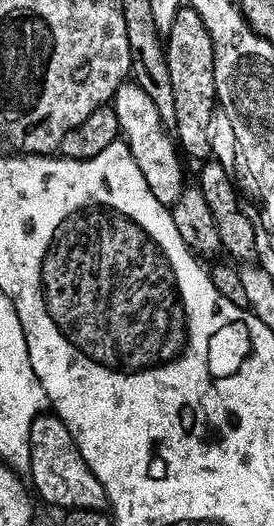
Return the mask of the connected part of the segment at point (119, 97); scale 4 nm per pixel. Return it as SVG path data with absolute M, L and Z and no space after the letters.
M127 82L118 88L112 106L116 110L121 135L130 148L132 158L136 158L136 166L140 166L140 174L144 174L144 182L148 182L148 190L152 190L152 194L156 194L162 204L174 205L184 189L182 164L178 161L180 152L175 137L168 131L167 125L162 123L152 98L148 98L148 94L144 94L138 84Z

